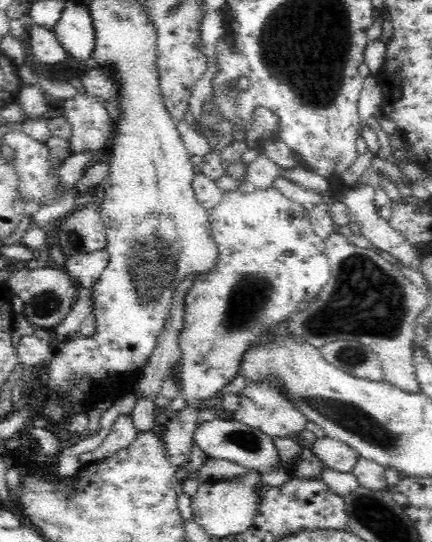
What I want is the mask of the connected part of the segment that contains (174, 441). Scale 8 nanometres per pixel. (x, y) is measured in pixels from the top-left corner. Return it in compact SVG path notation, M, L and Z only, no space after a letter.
M244 181L235 190L224 192L223 198L209 211L209 223L211 235L219 249L219 258L215 268L196 275L184 300L185 322L179 335L183 386L180 395L187 401L187 406L165 423L167 431L163 436L168 459L177 468L191 462L194 430L198 427L199 412L205 400L216 396L234 380L251 345L257 345L261 337L271 327L275 328L278 322L289 320L291 314L296 314L301 302L313 300L330 279L325 241L315 234L309 210L283 196L274 186L257 188Z

